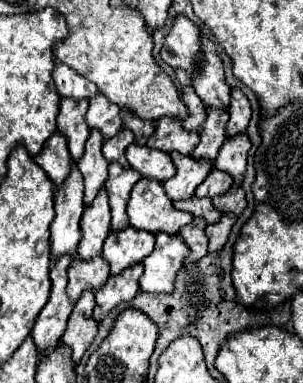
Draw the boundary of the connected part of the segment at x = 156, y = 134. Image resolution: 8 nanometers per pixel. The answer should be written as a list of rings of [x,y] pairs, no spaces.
[[[159,119],[155,123],[153,135],[147,139],[147,145],[151,149],[159,149],[165,153],[179,151],[181,155],[191,155],[193,149],[199,143],[199,133],[185,131],[179,121],[173,123],[173,119]]]

